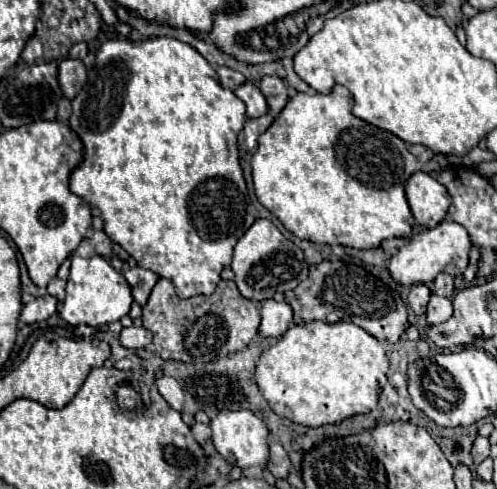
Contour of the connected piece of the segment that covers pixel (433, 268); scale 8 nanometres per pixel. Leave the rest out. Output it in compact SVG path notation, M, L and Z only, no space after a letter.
M443 221L435 229L423 229L421 233L411 235L409 243L397 249L397 253L389 259L389 273L401 285L417 285L431 283L439 273L449 273L451 277L463 275L469 261L471 239L463 225L453 221Z

